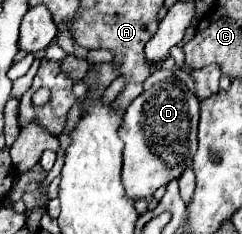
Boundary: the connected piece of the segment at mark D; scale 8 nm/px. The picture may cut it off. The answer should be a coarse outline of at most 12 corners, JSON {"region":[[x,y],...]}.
{"region":[[176,78],[124,114],[122,184],[150,198],[192,166],[200,102]]}

